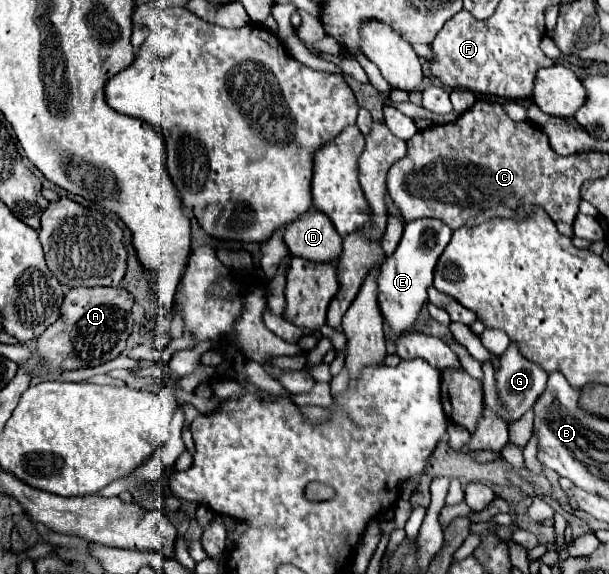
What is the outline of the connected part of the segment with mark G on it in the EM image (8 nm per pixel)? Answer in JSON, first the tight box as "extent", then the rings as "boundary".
{"extent":[494,344,548,424],"boundary":[[[510,344],[508,350],[506,350],[506,354],[500,356],[500,368],[494,372],[494,378],[496,378],[498,400],[500,400],[500,406],[502,406],[500,418],[502,418],[506,424],[514,424],[516,420],[522,418],[522,414],[524,414],[526,410],[532,408],[532,404],[536,402],[536,398],[544,392],[548,374],[546,374],[540,366],[536,366],[534,362],[526,360],[526,358],[518,352],[518,346]]]}

